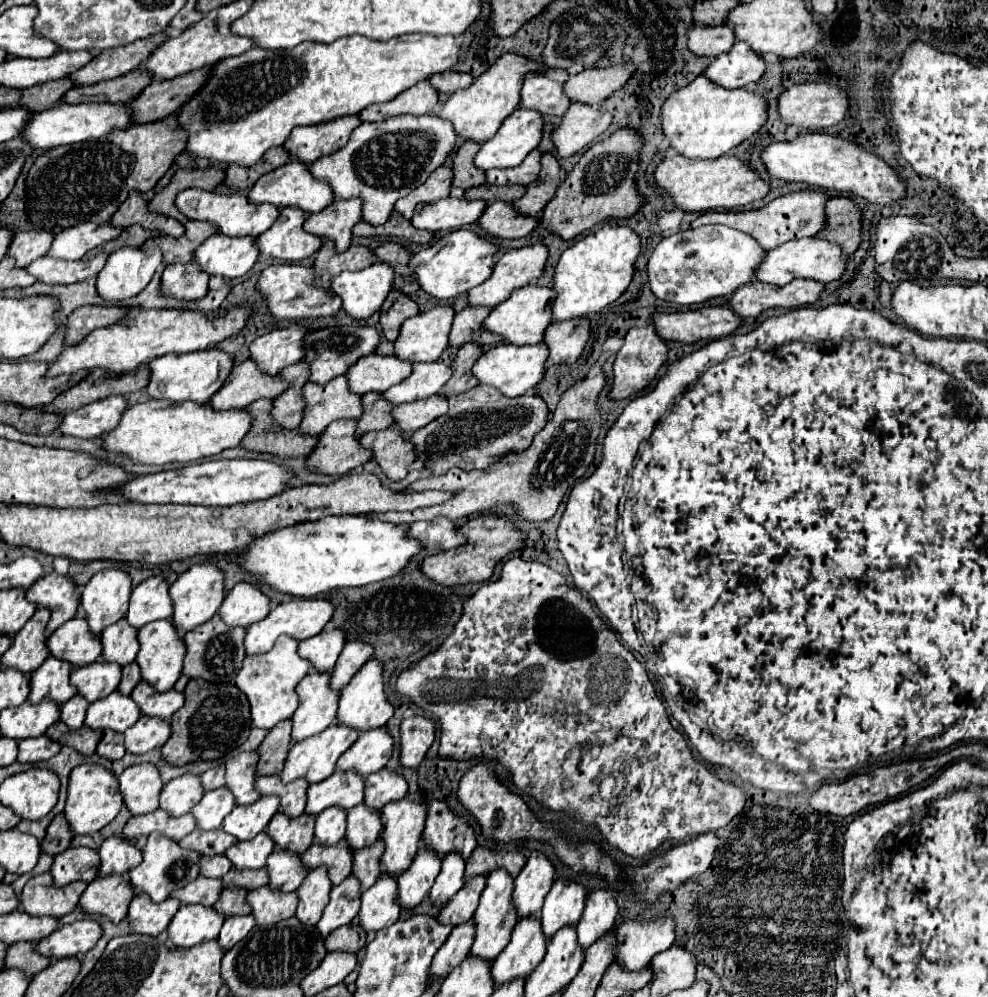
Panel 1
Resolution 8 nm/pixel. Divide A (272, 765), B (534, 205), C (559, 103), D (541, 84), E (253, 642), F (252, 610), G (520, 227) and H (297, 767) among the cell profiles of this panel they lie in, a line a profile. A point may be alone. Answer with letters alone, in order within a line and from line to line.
A
B
C D
E
F
G
H

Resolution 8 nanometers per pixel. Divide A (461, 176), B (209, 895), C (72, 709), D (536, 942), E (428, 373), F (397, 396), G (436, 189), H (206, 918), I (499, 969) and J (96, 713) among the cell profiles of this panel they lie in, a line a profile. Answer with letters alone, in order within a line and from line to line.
A
B
C
D I
E F
G
H
J

